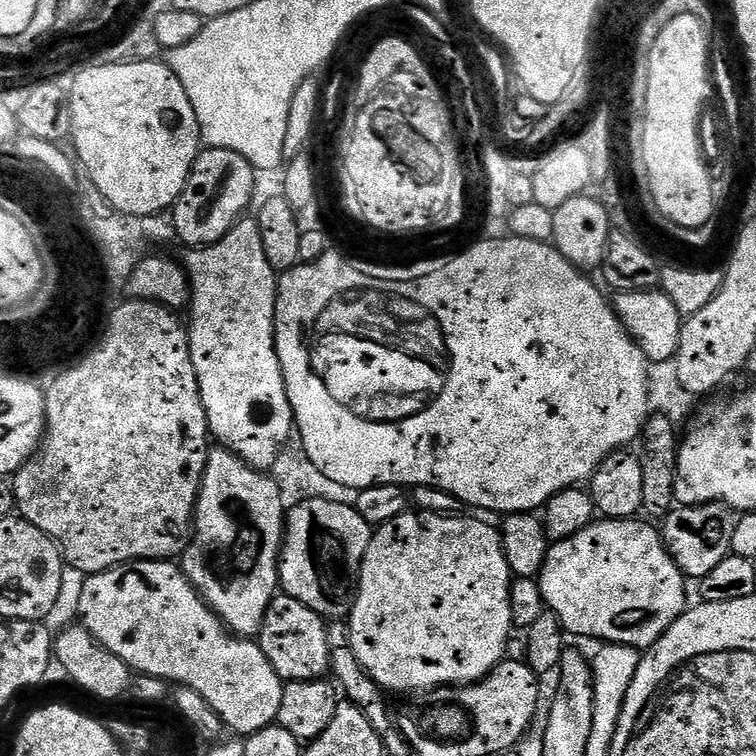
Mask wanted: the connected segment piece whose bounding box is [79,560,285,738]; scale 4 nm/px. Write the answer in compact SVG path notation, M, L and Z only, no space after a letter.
M137 560L120 564L104 572L89 575L82 586L79 619L89 634L110 654L122 658L133 673L156 676L190 690L198 690L206 702L220 715L225 729L241 737L276 724L278 706L282 706L285 681L270 666L259 643L228 631L219 616L200 599L196 587L175 563L167 560Z

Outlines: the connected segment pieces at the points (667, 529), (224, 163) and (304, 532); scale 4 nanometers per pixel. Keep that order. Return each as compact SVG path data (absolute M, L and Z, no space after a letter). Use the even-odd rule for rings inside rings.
M689 504L673 507L667 516L663 517L662 535L664 549L676 560L685 577L699 582L718 562L722 562L732 551L734 528L738 516L724 504Z
M205 147L196 157L182 194L170 209L170 217L176 228L176 240L189 249L216 244L240 223L244 212L252 204L256 192L257 169L242 154L225 148Z
M310 497L289 507L286 512L284 542L280 545L280 588L283 595L302 602L302 606L314 610L325 621L343 621L352 611L352 601L360 579L360 563L364 561L373 531L373 525L368 524L356 507L350 505Z

